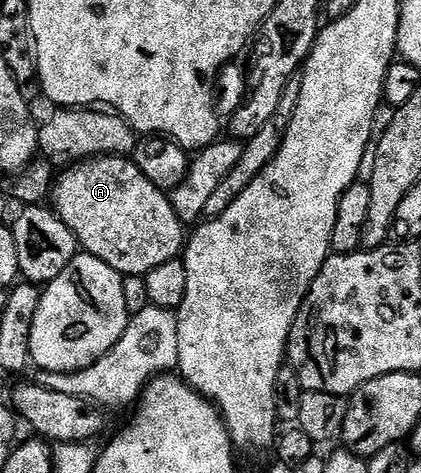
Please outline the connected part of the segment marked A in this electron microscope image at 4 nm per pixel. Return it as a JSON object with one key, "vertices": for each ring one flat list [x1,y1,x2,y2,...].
{"vertices":[[90,157,87,161,67,166,55,178,50,205,62,223,70,227,83,252,102,259,102,263,114,267,114,271,124,277,143,277,145,273,154,271,154,267,177,260,184,252,186,225,178,219,171,196,165,190,154,187,154,183,142,175,135,160,128,157]]}

